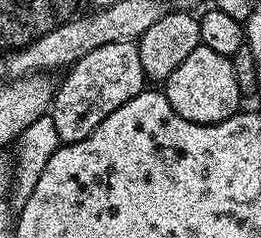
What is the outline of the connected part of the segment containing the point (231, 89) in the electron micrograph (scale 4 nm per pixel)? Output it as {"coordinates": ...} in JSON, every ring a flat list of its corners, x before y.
{"coordinates":[[200,44,174,71,168,80,163,82,164,98,182,115,182,119,190,119,190,123,213,125,230,119,241,112,242,98,238,91,237,80,234,77,234,67,231,57,218,55,218,51,210,51,210,47]]}

